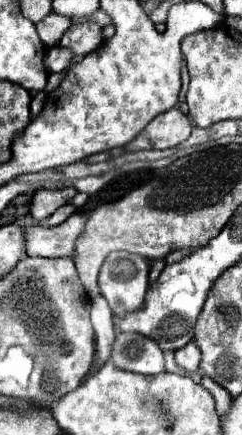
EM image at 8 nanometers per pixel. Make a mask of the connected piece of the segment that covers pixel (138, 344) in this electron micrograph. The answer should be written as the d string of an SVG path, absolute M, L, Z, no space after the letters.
M119 334L113 344L111 360L127 370L145 376L155 376L165 372L165 358L155 340L141 334Z

